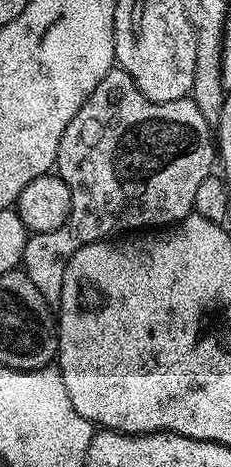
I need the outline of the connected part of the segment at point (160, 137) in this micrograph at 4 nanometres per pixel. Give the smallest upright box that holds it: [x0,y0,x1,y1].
[19,70,215,292]

